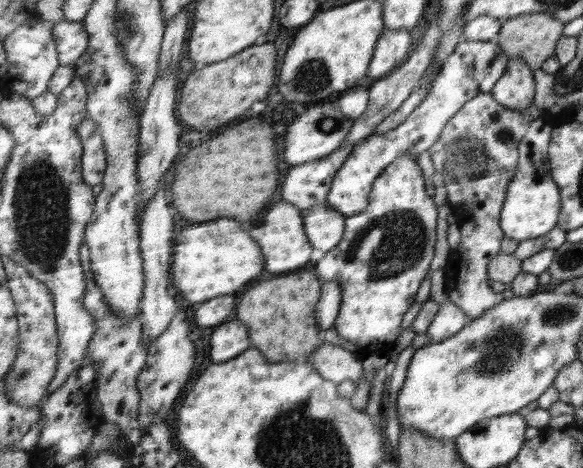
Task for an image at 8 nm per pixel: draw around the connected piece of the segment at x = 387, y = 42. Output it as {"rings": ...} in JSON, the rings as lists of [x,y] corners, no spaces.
{"rings":[[[386,29],[376,42],[374,64],[370,64],[370,76],[376,80],[399,69],[411,56],[409,29]]]}

